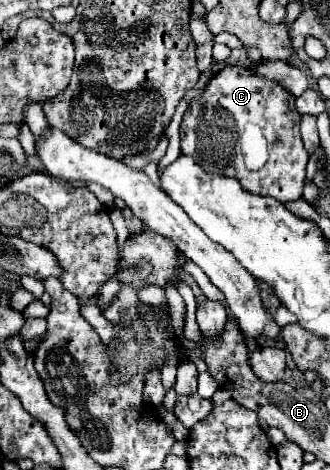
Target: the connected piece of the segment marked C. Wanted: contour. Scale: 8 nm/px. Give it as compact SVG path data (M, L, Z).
M226 67L214 79L210 79L204 97L192 105L190 113L184 115L180 125L180 141L184 155L194 157L194 161L198 161L198 165L202 165L206 171L210 165L222 175L236 177L250 193L270 195L282 203L302 197L306 163L310 155L300 139L300 115L294 107L294 95L278 81L258 77L250 69Z

